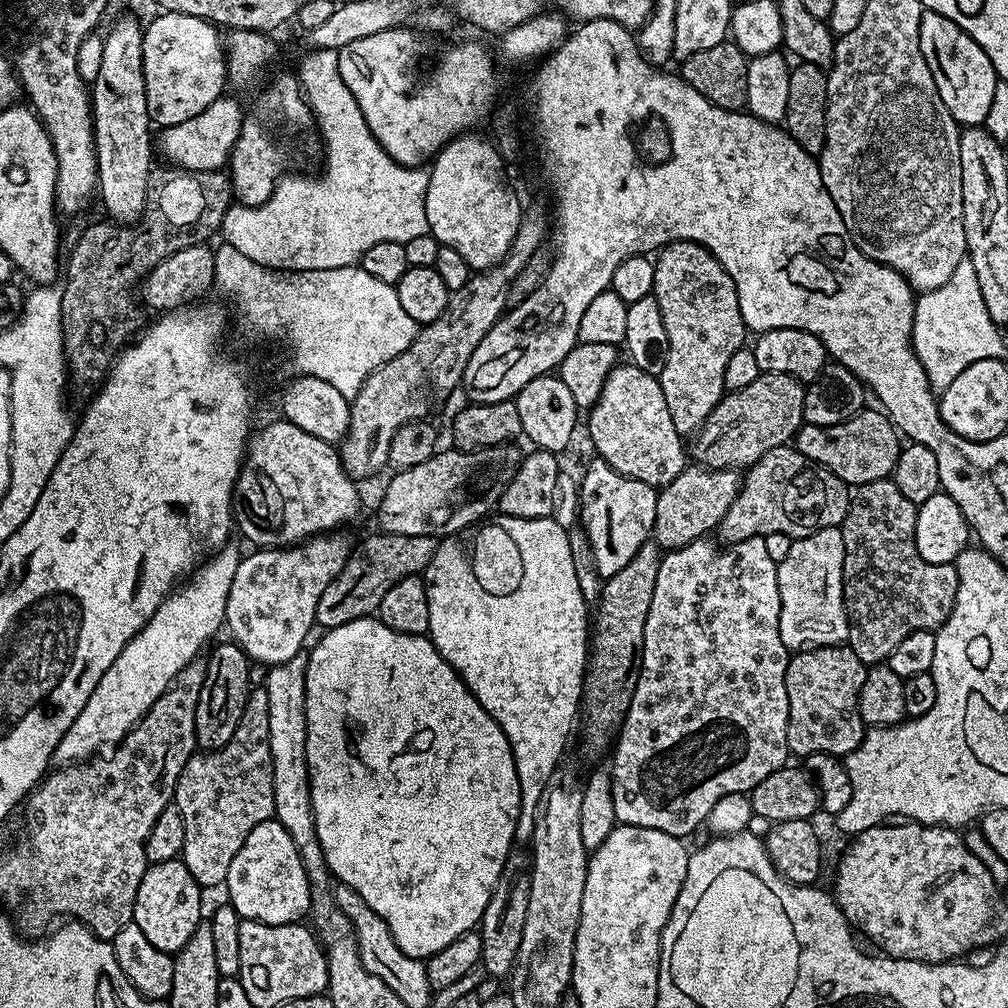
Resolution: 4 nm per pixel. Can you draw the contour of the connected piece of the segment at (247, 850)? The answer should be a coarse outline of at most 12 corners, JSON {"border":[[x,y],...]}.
{"border":[[273,818],[230,862],[227,903],[245,920],[295,924],[312,884]]}

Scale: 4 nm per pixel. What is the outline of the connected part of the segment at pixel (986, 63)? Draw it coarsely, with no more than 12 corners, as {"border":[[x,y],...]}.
{"border":[[925,11],[920,49],[961,126],[990,114],[998,77],[986,50]]}

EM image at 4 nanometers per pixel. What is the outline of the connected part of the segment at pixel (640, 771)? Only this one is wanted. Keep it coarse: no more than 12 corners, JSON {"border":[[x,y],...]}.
{"border":[[763,536],[665,551],[611,753],[688,838],[789,763]]}

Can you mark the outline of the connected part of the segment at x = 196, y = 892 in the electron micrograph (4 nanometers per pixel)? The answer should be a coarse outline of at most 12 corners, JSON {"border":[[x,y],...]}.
{"border":[[183,859],[149,864],[132,923],[175,954],[202,922]]}

